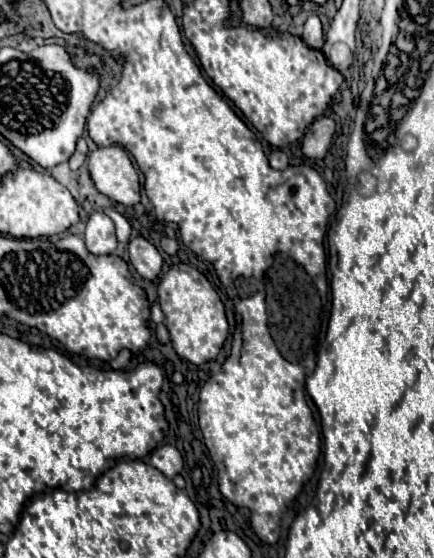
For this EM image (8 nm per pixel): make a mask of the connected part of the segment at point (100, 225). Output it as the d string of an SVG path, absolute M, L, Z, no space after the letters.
M96 212L90 216L86 224L86 236L84 236L86 248L96 254L110 254L116 250L116 236L114 236L114 222L104 214Z

